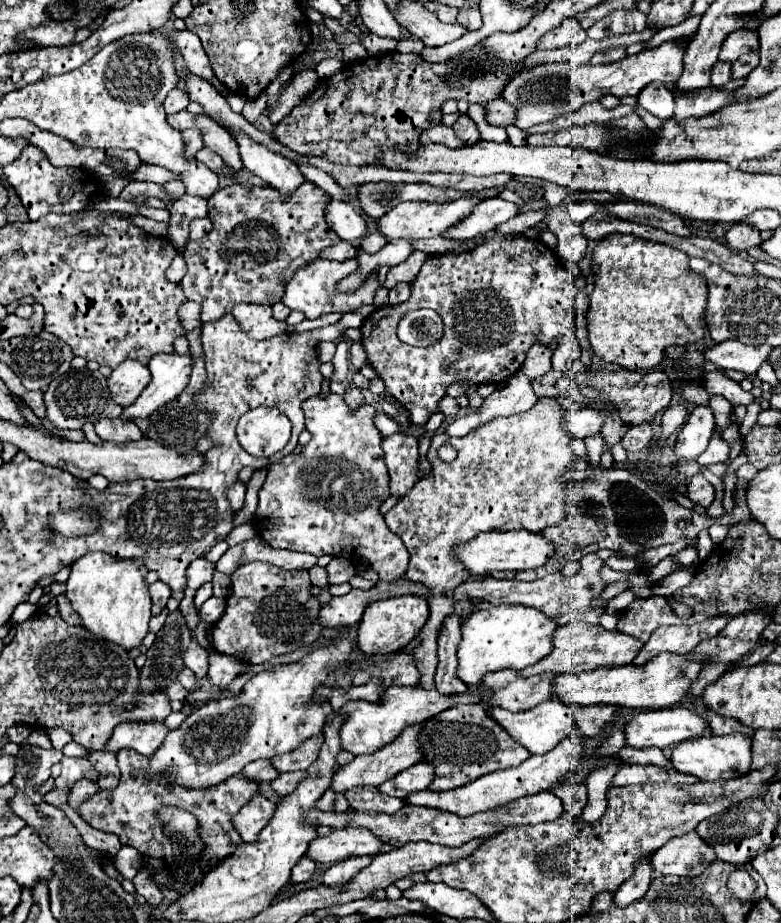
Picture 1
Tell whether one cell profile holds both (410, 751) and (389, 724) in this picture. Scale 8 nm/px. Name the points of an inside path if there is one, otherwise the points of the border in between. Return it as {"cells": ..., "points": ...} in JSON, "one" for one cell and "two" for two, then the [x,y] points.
{"cells":"two","points":[[355,756],[375,753],[382,747],[393,743],[394,739],[406,727],[423,724]]}

